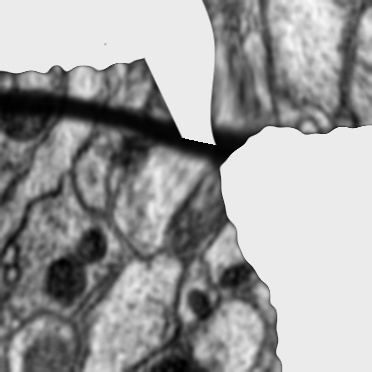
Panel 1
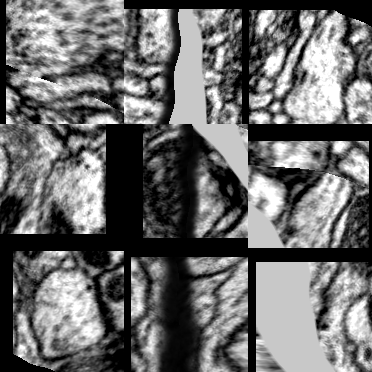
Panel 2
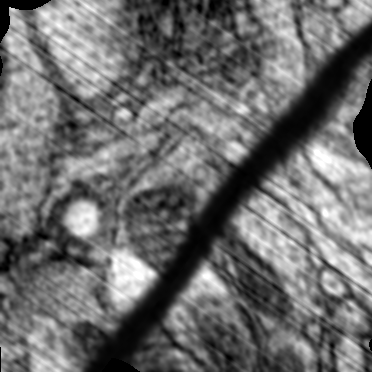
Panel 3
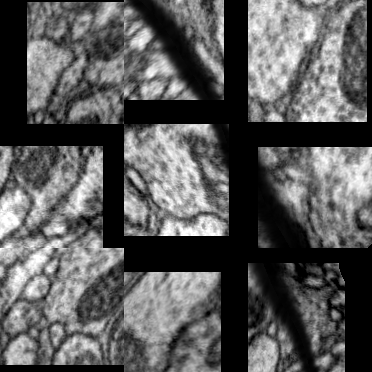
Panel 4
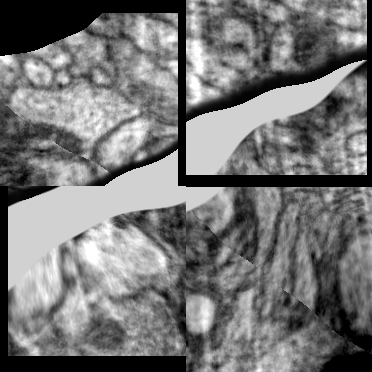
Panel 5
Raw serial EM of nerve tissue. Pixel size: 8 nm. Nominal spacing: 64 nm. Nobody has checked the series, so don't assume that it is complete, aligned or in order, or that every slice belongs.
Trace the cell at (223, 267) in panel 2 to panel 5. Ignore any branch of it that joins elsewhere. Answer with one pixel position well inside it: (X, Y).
(123, 140)

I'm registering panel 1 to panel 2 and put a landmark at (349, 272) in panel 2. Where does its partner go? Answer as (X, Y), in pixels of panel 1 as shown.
(25, 145)

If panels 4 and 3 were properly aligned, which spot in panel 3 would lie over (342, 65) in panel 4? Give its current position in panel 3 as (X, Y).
(7, 62)

